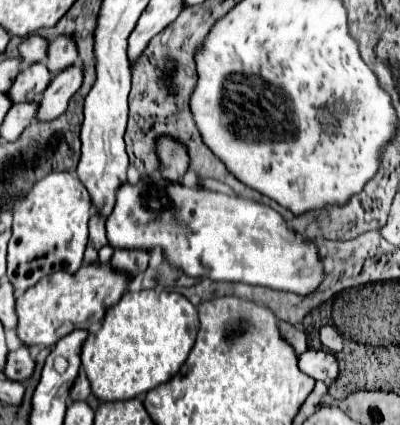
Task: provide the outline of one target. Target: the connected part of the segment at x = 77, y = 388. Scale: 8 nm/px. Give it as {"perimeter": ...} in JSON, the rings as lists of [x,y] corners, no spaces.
{"perimeter":[[[79,371],[75,383],[73,383],[71,391],[69,391],[69,397],[71,397],[71,401],[85,401],[89,397],[89,393],[91,393],[91,389],[89,389],[87,375],[85,375],[85,371]]]}

